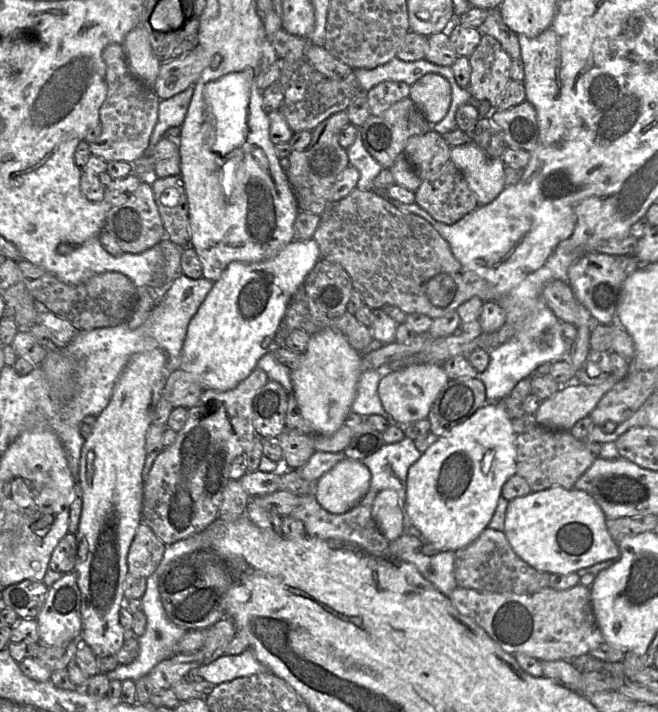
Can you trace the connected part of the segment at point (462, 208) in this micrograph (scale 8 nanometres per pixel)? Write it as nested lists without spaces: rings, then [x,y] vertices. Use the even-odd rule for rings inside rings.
[[[450,160],[441,169],[437,179],[422,181],[415,191],[415,203],[434,220],[449,225],[480,206],[464,174]]]

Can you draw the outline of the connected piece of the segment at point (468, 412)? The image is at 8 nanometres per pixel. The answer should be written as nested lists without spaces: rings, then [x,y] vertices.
[[[479,377],[449,380],[433,402],[427,419],[430,431],[438,438],[466,421],[488,402]]]

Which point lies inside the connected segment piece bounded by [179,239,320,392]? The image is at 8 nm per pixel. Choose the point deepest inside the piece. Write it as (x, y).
(233, 328)

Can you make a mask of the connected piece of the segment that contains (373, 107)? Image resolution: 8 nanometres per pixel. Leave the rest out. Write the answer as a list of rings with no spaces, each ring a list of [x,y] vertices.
[[[383,81],[366,92],[371,116],[380,115],[393,104],[409,97],[411,86],[405,82]]]

